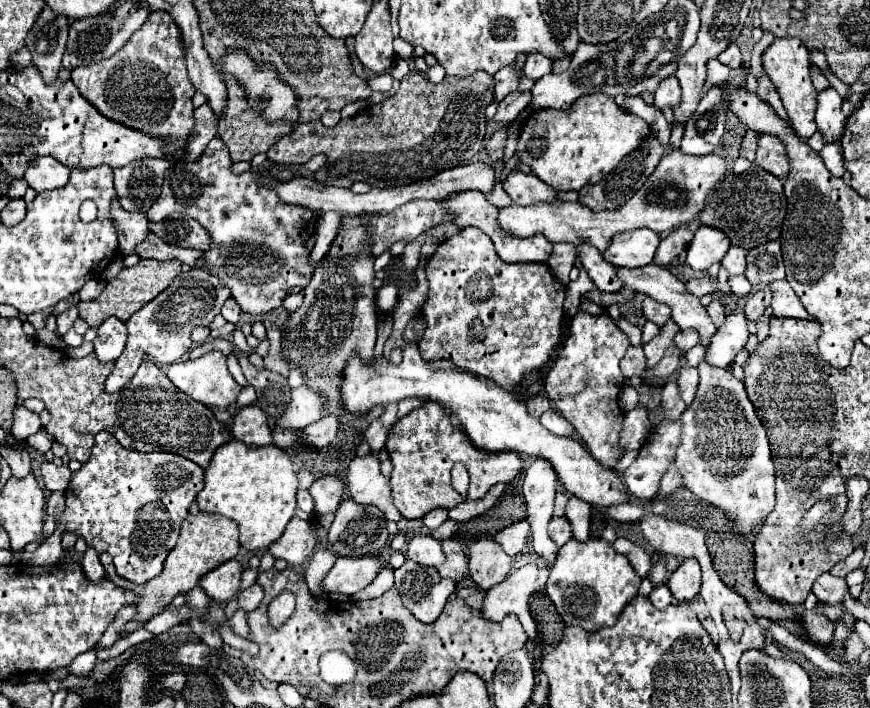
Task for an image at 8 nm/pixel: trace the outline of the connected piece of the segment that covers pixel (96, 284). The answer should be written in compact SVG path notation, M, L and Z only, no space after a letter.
M96 279L96 281L88 281L82 289L80 289L80 299L82 301L88 301L88 299L94 299L102 293L102 289L106 287L106 281L104 279Z

